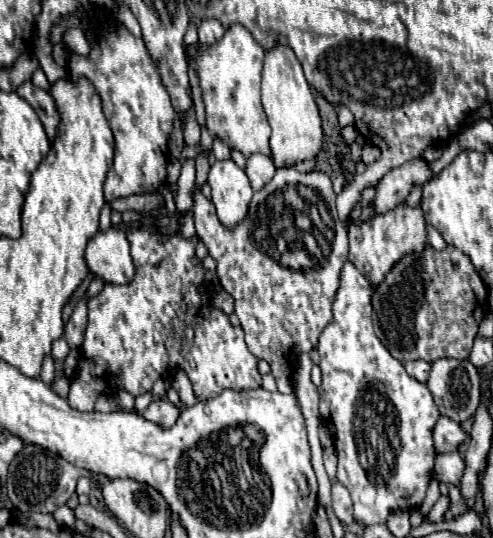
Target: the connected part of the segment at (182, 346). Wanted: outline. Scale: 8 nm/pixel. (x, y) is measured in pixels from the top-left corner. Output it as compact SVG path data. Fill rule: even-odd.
M132 224L126 230L126 238L130 242L136 274L132 282L122 286L104 284L102 292L88 300L88 326L80 348L82 358L78 360L78 372L70 384L68 404L76 410L92 410L98 394L110 394L114 386L130 392L132 396L146 394L158 378L168 376L168 370L174 368L182 368L186 372L198 400L216 398L224 388L260 388L262 376L258 372L258 358L248 350L242 328L232 326L228 314L214 308L210 302L208 282L204 278L206 270L202 260L196 256L198 236L184 238L182 232L162 234L156 226Z

